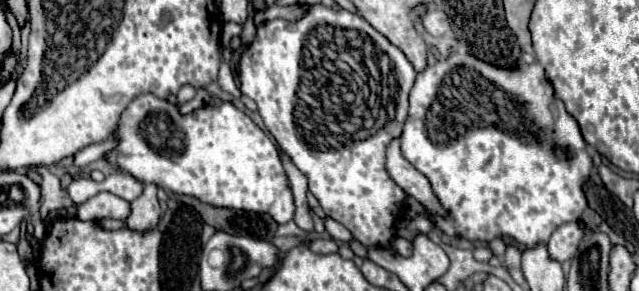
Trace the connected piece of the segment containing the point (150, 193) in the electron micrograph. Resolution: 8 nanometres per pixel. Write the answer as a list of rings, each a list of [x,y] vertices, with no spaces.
[[[147,184],[145,196],[139,196],[137,200],[131,202],[131,214],[125,220],[125,224],[129,230],[149,232],[157,228],[159,216],[161,216],[161,208],[157,200],[157,184]]]

